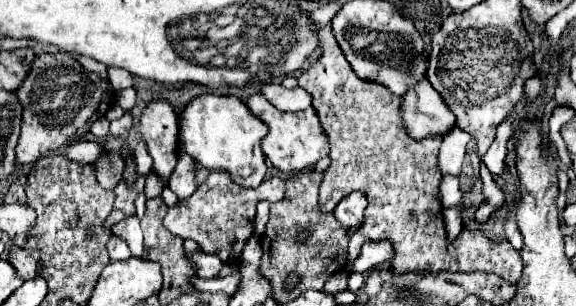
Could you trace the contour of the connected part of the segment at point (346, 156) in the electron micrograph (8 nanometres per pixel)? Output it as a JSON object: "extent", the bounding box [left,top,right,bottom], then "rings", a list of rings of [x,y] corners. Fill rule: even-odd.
{"extent":[298,28,523,285],"rings":[[[318,28],[320,34],[320,46],[322,46],[322,58],[308,70],[298,76],[298,86],[308,90],[314,98],[314,110],[320,118],[320,124],[330,140],[330,158],[332,164],[324,172],[324,180],[320,186],[320,206],[324,212],[332,212],[338,202],[348,196],[354,190],[360,190],[368,196],[368,208],[364,211],[364,224],[355,231],[348,244],[348,260],[343,269],[351,269],[354,260],[358,257],[361,247],[366,240],[390,240],[394,244],[396,256],[392,260],[392,272],[404,274],[414,270],[426,270],[426,272],[486,272],[497,274],[500,278],[516,285],[520,280],[523,270],[522,259],[519,251],[515,250],[506,240],[500,244],[492,244],[481,231],[463,229],[460,236],[452,242],[446,236],[446,226],[442,220],[442,206],[440,206],[440,194],[438,184],[442,174],[438,174],[438,150],[440,150],[440,138],[426,138],[420,142],[414,142],[406,134],[406,126],[402,126],[402,100],[394,94],[390,94],[384,86],[374,82],[360,80],[348,60],[344,58],[344,52],[340,50],[332,30]]]}

